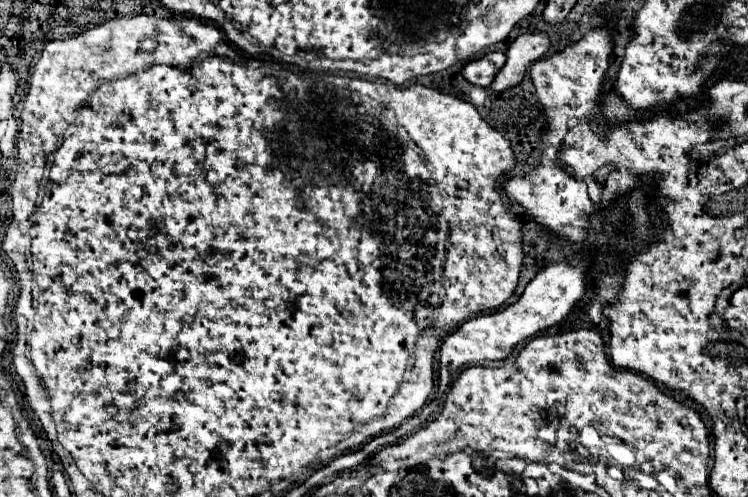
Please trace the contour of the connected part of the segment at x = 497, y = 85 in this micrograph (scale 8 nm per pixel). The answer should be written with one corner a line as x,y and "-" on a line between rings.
530,32
530,34
518,36
514,42
510,42
508,52
506,52
508,60
502,66
502,70
496,74
490,88
494,92
502,92
506,88
520,84
526,70
534,62
544,58
548,48
550,48
550,38
546,32

